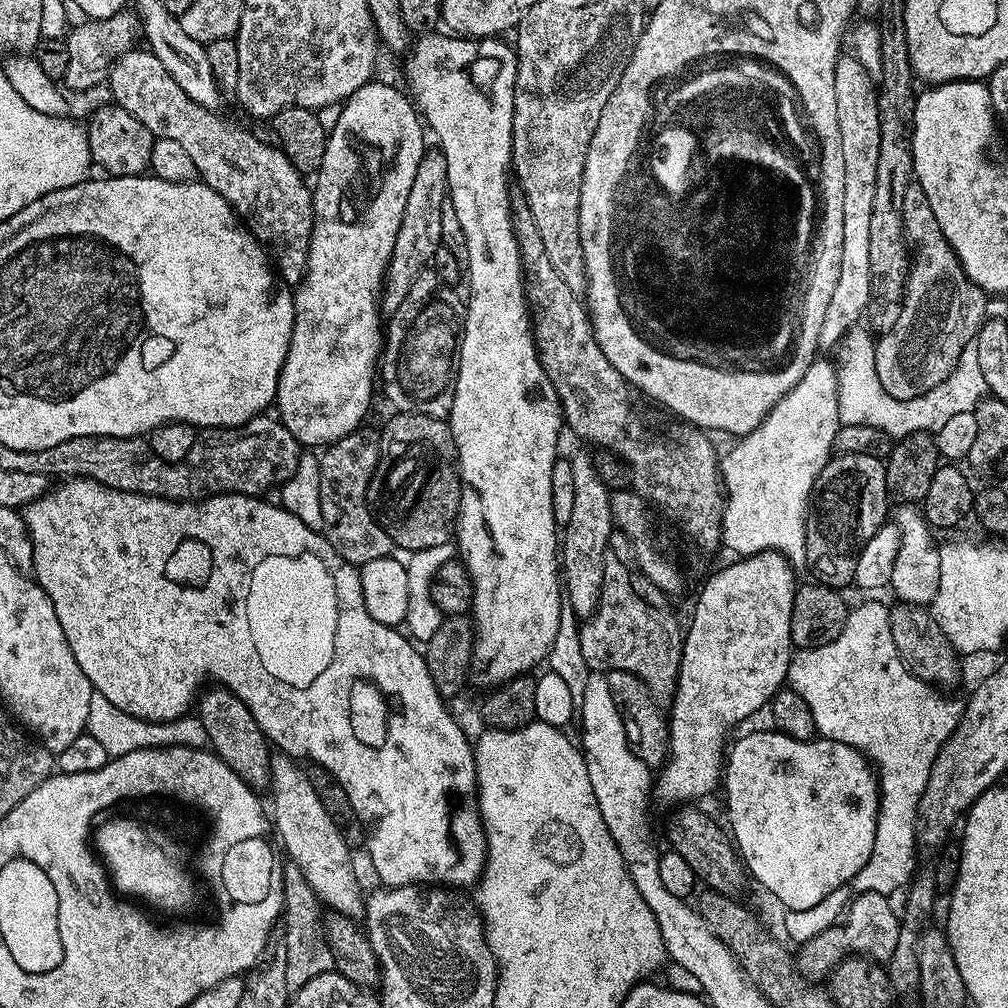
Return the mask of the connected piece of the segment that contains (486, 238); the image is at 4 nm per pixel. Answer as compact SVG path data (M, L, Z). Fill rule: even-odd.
M433 30L427 34L421 35L419 39L411 45L410 55L408 60L408 88L410 99L419 115L422 117L423 123L427 125L434 135L440 139L438 144L439 151L443 152L446 158L446 178L448 179L448 200L452 202L456 214L458 214L459 225L462 226L462 231L466 236L466 245L469 247L469 262L466 265L466 285L468 284L468 296L466 292L466 311L464 313L464 326L460 338L460 346L458 349L458 363L456 366L456 379L458 386L454 390L454 402L452 403L452 410L446 417L446 423L452 430L452 440L456 444L456 451L454 453L455 459L458 461L460 469L460 512L456 515L456 522L454 525L454 544L458 549L459 559L464 561L468 567L468 573L472 579L474 586L474 598L472 599L472 611L470 619L475 629L475 651L474 660L478 665L488 664L484 668L484 680L488 686L499 686L507 684L509 680L515 676L523 676L531 673L532 667L535 664L543 665L548 659L548 651L554 646L554 637L558 635L558 618L560 617L560 605L562 603L562 577L561 569L558 567L558 525L554 518L554 510L552 509L552 471L554 470L554 462L558 459L558 452L556 447L560 444L560 428L565 427L564 411L560 408L560 399L554 390L554 386L550 382L550 378L546 378L546 370L542 370L542 362L540 361L540 352L536 349L536 339L532 337L532 322L530 319L530 309L528 306L528 294L524 286L524 264L520 260L520 247L518 246L518 238L516 237L516 225L514 223L514 203L512 204L512 196L508 193L508 178L510 182L510 169L512 168L512 131L514 130L514 86L516 85L516 49L511 43L503 44L503 39L500 38L461 38L451 34L443 34L439 36L439 31Z

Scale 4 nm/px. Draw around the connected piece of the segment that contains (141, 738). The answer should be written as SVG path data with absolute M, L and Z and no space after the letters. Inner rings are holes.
M93 691L90 698L90 714L86 731L94 738L98 738L98 742L102 742L102 746L106 746L109 757L130 754L134 750L146 750L147 748L209 747L206 726L202 726L199 715L179 716L170 722L154 722L153 720L134 718L134 714L126 714L126 710L118 710L118 706L114 706L114 702L110 702L110 698L106 698L98 691ZM114 734L120 734L120 736L114 736Z

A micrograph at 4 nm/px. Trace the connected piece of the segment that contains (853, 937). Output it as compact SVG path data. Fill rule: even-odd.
M859 893L848 904L846 915L842 922L835 923L826 929L824 933L818 934L813 940L799 945L794 959L796 968L804 977L820 982L831 973L832 969L853 954L863 954L869 960L887 962L892 959L894 946L898 946L898 934L900 933L901 917L892 909L893 901L882 894ZM824 976L824 977L823 977Z

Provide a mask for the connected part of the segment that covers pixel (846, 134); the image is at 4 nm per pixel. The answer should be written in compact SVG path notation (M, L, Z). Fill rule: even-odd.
M842 54L836 59L834 70L834 98L838 98L838 134L842 134L842 166L844 167L844 201L842 202L842 266L840 281L834 286L834 298L826 306L826 318L822 318L820 348L835 349L840 339L851 328L861 323L867 313L868 302L872 299L873 278L870 270L870 214L874 206L874 186L880 153L880 105L878 88L873 73L867 72L855 54Z

